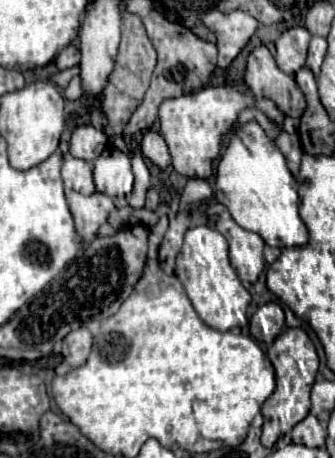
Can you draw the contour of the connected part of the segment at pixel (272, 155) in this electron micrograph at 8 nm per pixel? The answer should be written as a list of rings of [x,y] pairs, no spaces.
[[[257,123],[239,125],[217,167],[215,197],[223,203],[239,227],[255,231],[269,247],[305,247],[307,227],[297,213],[297,181],[287,169],[285,157]]]

